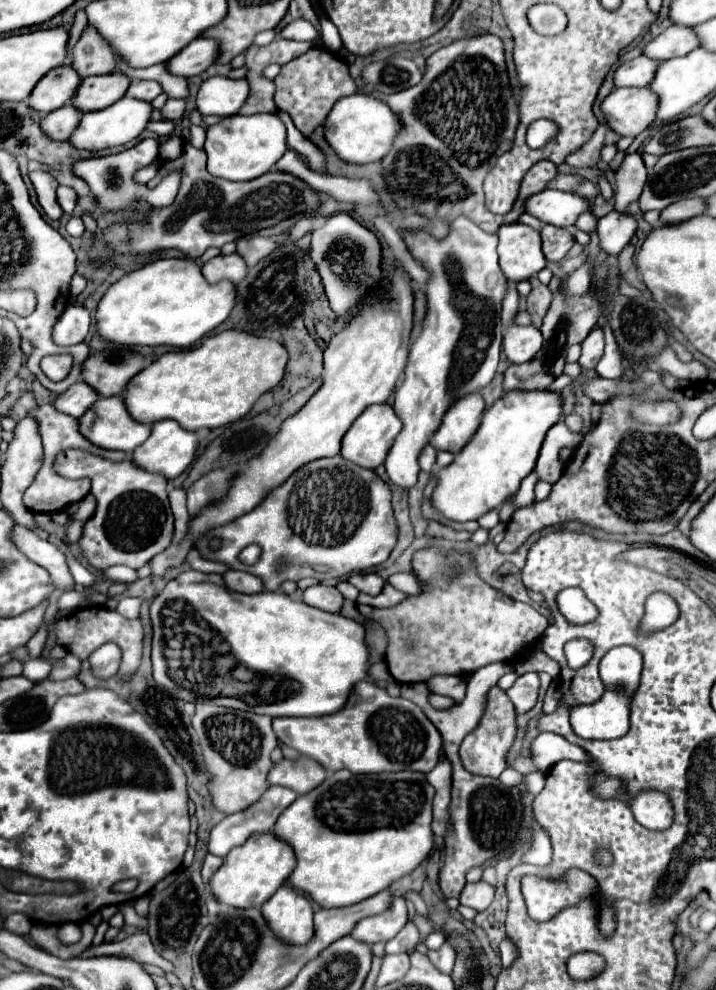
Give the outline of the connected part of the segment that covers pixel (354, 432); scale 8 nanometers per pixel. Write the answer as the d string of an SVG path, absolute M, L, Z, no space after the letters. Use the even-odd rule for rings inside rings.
M384 402L384 404L368 406L356 418L352 428L346 432L346 436L342 440L342 456L350 462L358 462L358 466L376 470L386 460L386 454L388 454L390 446L394 444L394 438L400 434L400 430L402 430L402 422L390 404Z

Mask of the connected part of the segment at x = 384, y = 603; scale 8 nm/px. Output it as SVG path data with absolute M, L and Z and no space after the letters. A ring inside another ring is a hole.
M386 584L384 590L382 590L378 596L360 594L360 596L356 598L356 602L358 602L358 604L368 604L368 606L374 606L374 608L390 608L390 606L400 604L404 598L406 598L404 592L398 592L396 588L392 588L390 584Z

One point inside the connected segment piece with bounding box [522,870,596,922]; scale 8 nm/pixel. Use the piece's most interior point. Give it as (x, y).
(545, 898)

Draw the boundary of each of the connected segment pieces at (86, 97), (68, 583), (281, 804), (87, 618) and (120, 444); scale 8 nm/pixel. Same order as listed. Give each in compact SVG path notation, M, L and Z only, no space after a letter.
M102 74L84 78L76 90L72 104L84 112L102 110L124 98L128 86L130 78L126 74Z
M16 524L12 528L10 540L24 552L24 556L28 556L32 562L40 564L42 568L46 568L58 588L70 590L74 586L72 574L66 564L66 556L58 546L54 546L48 540L42 540L34 530L20 526L20 524Z
M272 786L260 802L254 802L240 814L226 816L210 832L208 850L224 858L234 846L244 844L254 832L268 832L276 824L276 818L296 800L296 794L282 786Z
M90 606L88 612L86 608L80 608L72 614L72 626L70 620L60 620L56 622L56 640L46 640L44 648L50 650L54 644L64 646L70 650L70 654L74 654L80 660L86 660L96 648L100 648L106 642L114 642L120 646L122 650L122 664L118 670L118 678L120 680L132 680L132 676L136 674L136 670L140 668L140 658L142 658L142 624L140 620L128 620L122 614L114 612L114 610L100 610L102 606Z
M124 396L100 398L82 418L80 432L96 446L132 452L150 436L152 424L132 420L124 406Z

